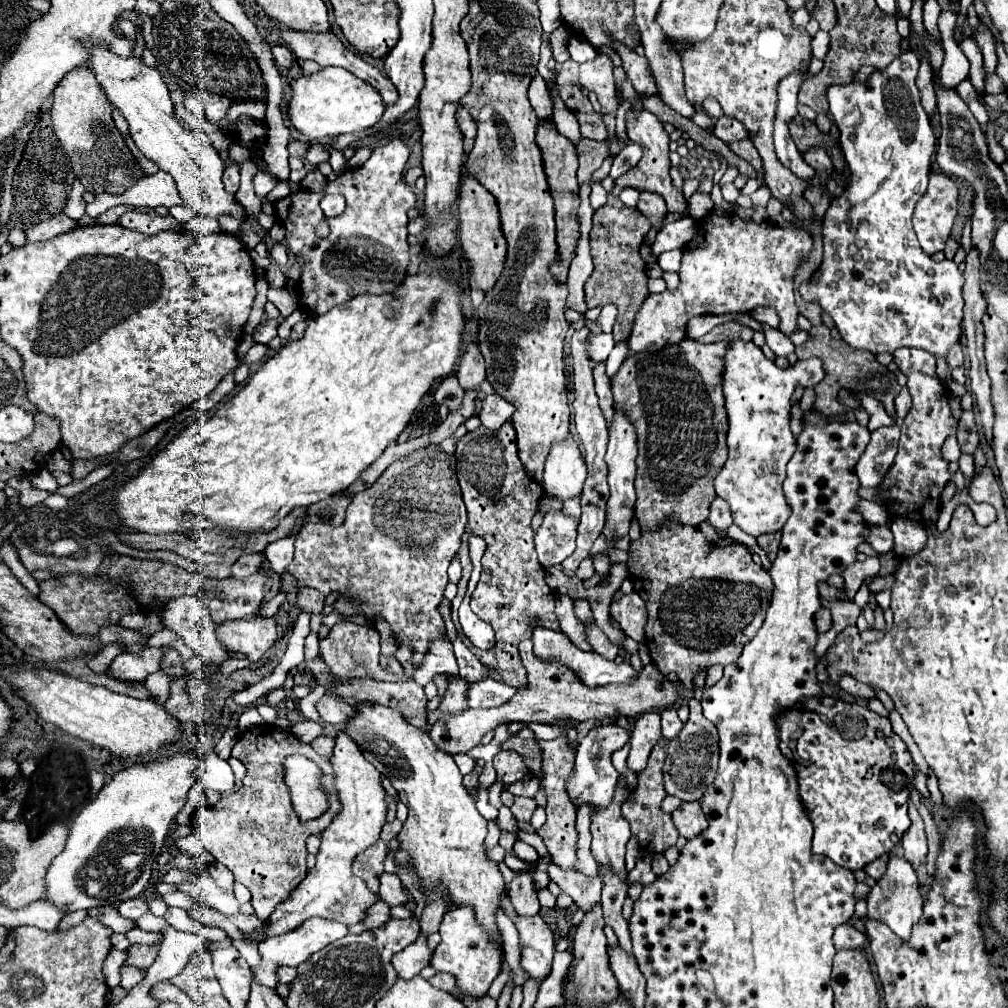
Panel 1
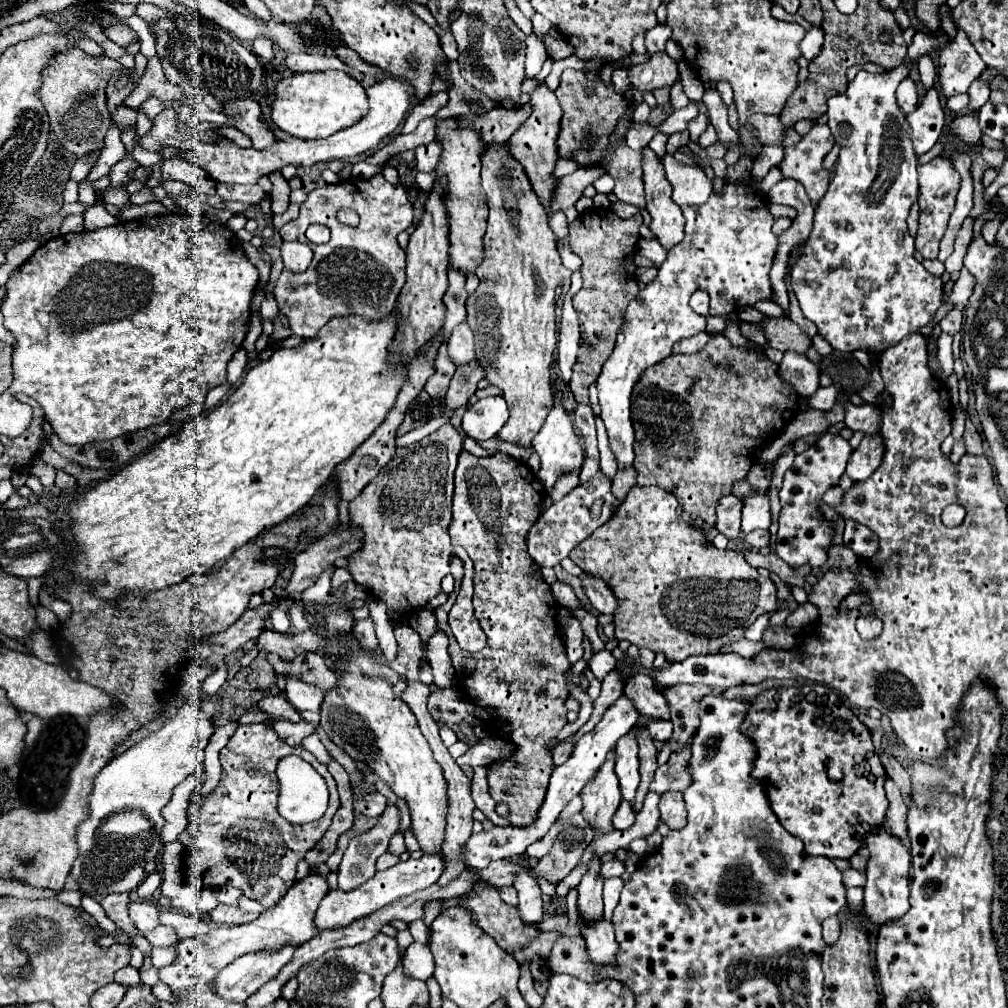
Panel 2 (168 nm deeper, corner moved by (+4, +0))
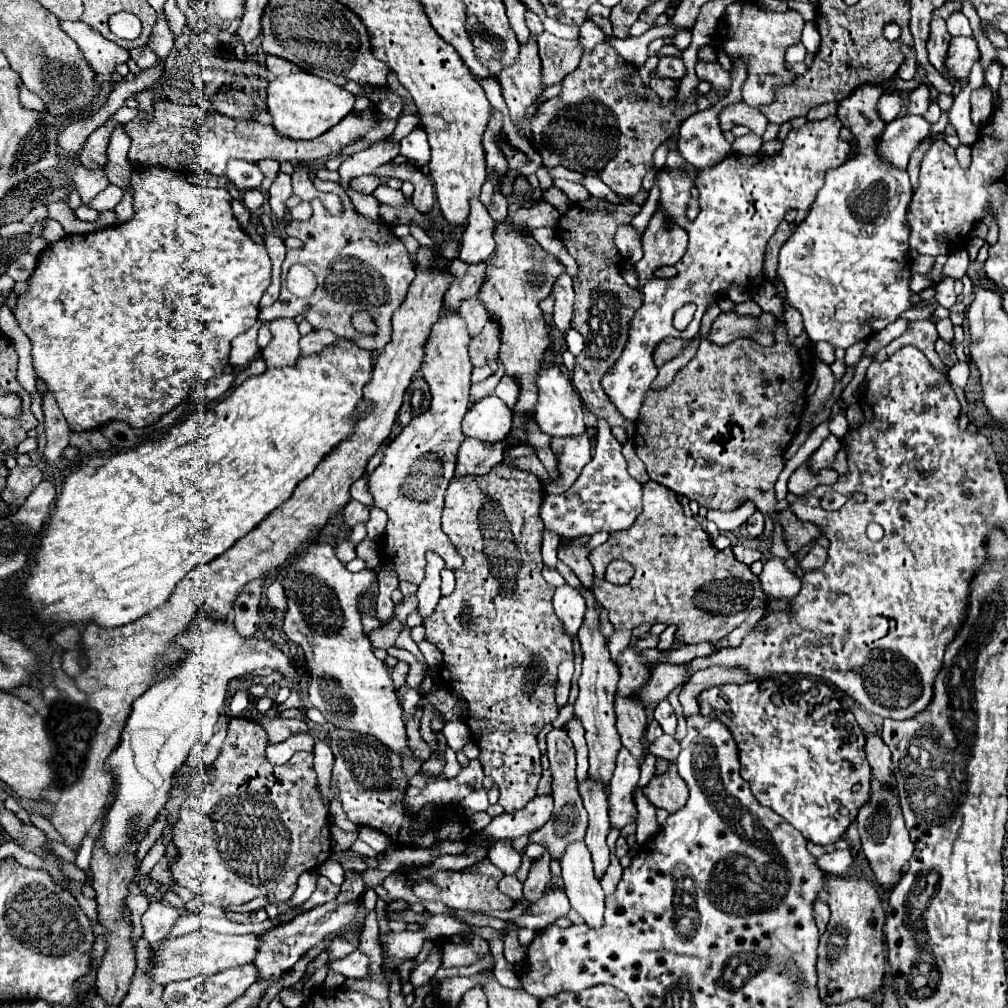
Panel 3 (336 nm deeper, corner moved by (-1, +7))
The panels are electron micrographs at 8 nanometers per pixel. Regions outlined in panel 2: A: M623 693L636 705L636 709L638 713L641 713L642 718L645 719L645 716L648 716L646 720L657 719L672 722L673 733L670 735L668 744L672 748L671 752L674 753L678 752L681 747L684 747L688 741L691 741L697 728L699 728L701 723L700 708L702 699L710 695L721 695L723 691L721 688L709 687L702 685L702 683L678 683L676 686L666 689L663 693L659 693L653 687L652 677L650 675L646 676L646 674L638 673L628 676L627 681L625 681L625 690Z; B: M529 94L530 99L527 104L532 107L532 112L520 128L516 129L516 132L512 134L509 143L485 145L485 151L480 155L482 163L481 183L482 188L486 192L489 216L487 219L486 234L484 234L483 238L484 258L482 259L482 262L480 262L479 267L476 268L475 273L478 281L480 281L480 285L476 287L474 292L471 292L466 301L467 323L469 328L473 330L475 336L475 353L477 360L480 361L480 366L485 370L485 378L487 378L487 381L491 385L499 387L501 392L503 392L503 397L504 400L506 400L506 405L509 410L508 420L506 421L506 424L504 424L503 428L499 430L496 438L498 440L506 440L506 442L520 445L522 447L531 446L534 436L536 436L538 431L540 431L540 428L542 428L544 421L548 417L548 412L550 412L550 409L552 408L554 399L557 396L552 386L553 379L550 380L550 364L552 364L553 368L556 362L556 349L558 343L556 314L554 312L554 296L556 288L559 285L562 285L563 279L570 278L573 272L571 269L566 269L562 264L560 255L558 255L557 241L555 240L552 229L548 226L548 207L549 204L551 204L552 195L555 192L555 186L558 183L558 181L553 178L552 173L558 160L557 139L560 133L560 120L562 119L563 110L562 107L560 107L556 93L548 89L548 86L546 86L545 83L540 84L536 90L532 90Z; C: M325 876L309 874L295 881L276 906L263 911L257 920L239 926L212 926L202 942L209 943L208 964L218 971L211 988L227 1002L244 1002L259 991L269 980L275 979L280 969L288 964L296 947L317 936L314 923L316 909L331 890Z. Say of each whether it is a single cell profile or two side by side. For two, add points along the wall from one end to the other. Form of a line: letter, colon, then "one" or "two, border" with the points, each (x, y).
A: two, border (663, 693), (662, 695), (667, 702), (671, 720)
B: two, border (509, 143), (511, 154), (526, 172), (531, 188), (539, 202), (547, 209)
C: two, border (295, 947), (292, 944), (287, 944), (276, 950), (245, 953), (218, 971)

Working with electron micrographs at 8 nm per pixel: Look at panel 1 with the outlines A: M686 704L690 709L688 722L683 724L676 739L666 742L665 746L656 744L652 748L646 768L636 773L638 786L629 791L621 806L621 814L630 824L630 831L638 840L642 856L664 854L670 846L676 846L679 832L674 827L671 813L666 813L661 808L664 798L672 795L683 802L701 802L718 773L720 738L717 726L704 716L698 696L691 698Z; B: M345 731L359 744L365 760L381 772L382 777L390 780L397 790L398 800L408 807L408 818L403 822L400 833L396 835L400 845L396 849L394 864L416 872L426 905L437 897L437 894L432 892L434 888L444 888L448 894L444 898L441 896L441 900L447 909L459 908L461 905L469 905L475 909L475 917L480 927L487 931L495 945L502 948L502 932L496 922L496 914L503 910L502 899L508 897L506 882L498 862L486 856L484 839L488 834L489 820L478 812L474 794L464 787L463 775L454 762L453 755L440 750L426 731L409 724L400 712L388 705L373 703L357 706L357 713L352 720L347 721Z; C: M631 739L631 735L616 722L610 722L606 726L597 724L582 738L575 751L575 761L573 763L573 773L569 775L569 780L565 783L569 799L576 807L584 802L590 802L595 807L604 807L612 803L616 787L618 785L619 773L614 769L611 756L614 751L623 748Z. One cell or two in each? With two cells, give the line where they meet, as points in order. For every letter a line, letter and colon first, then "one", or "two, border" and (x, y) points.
A: two, border (665, 746), (662, 776), (665, 790), (669, 794)
B: one
C: one

